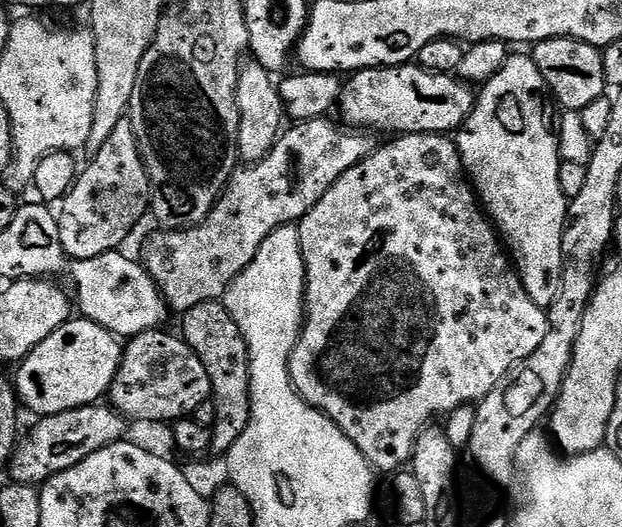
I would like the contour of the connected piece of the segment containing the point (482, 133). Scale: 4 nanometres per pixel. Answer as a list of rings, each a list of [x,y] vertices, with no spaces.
[[[514,53],[504,69],[492,77],[492,81],[481,84],[472,113],[456,132],[462,168],[477,194],[478,202],[496,224],[496,230],[508,248],[525,291],[532,301],[547,309],[559,293],[566,268],[562,238],[566,232],[568,200],[564,189],[560,189],[560,165],[564,160],[558,149],[554,111],[556,107],[552,102],[550,87],[544,81],[540,69],[536,69],[534,58],[529,54]]]

